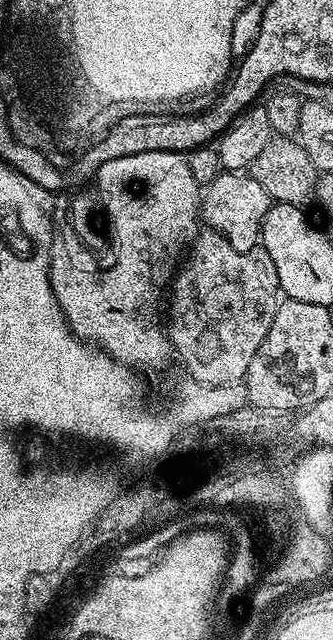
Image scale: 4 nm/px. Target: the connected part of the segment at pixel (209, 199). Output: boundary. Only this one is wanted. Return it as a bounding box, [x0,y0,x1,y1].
[200,170,271,254]

